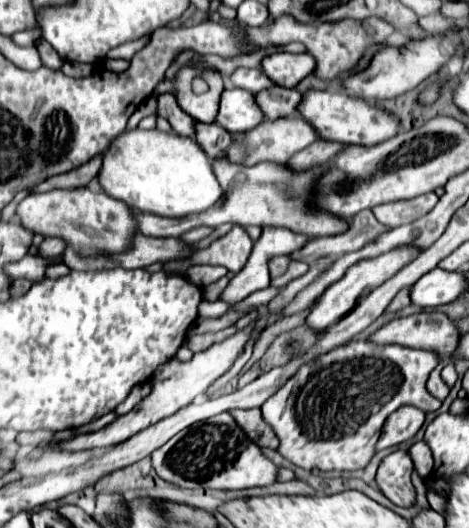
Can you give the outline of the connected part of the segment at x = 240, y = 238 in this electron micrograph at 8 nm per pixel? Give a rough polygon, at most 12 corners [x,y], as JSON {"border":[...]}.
{"border":[[242,227],[163,270],[184,274],[194,265],[222,265],[238,273],[252,249]]}

